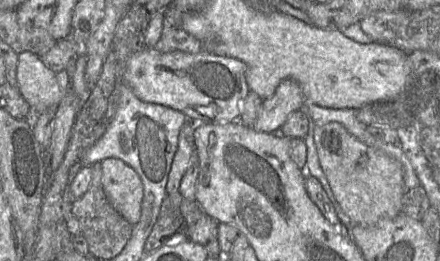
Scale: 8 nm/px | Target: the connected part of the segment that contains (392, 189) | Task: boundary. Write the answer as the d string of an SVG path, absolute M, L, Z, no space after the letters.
M339 122L316 125L314 143L336 202L354 225L372 226L401 213L406 193L401 164L359 141Z

